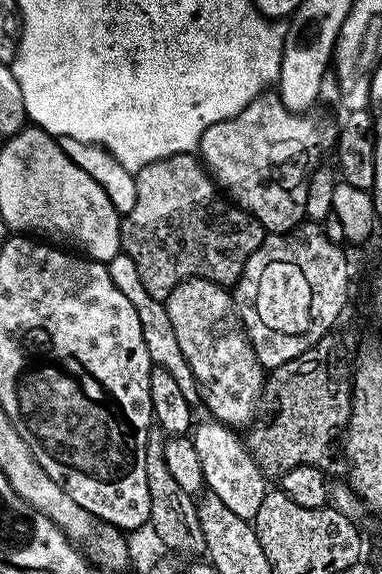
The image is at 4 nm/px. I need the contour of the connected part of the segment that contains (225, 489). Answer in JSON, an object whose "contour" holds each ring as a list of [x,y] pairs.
{"contour":[[[207,421],[200,428],[195,428],[191,436],[194,449],[198,449],[198,458],[202,460],[202,473],[207,490],[213,495],[222,497],[223,503],[238,517],[252,521],[258,513],[266,494],[266,476],[248,452],[245,440],[240,439],[235,430],[228,424],[219,421]]]}

